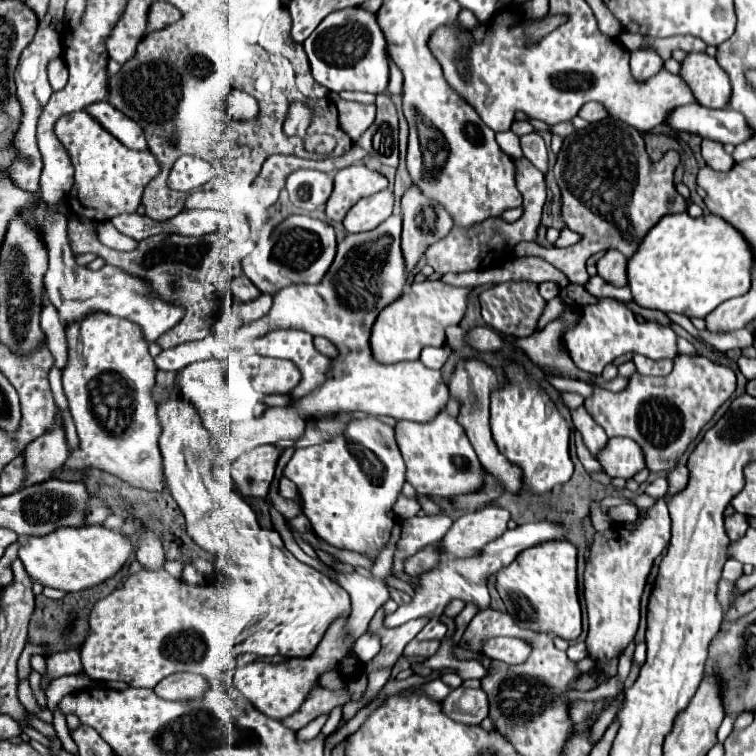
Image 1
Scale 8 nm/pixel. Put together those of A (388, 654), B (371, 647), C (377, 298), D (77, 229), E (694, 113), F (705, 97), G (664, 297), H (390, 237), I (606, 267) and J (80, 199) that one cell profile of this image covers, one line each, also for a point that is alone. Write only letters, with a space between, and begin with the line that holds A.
A
B
C H
D
E
F
G
I
J

